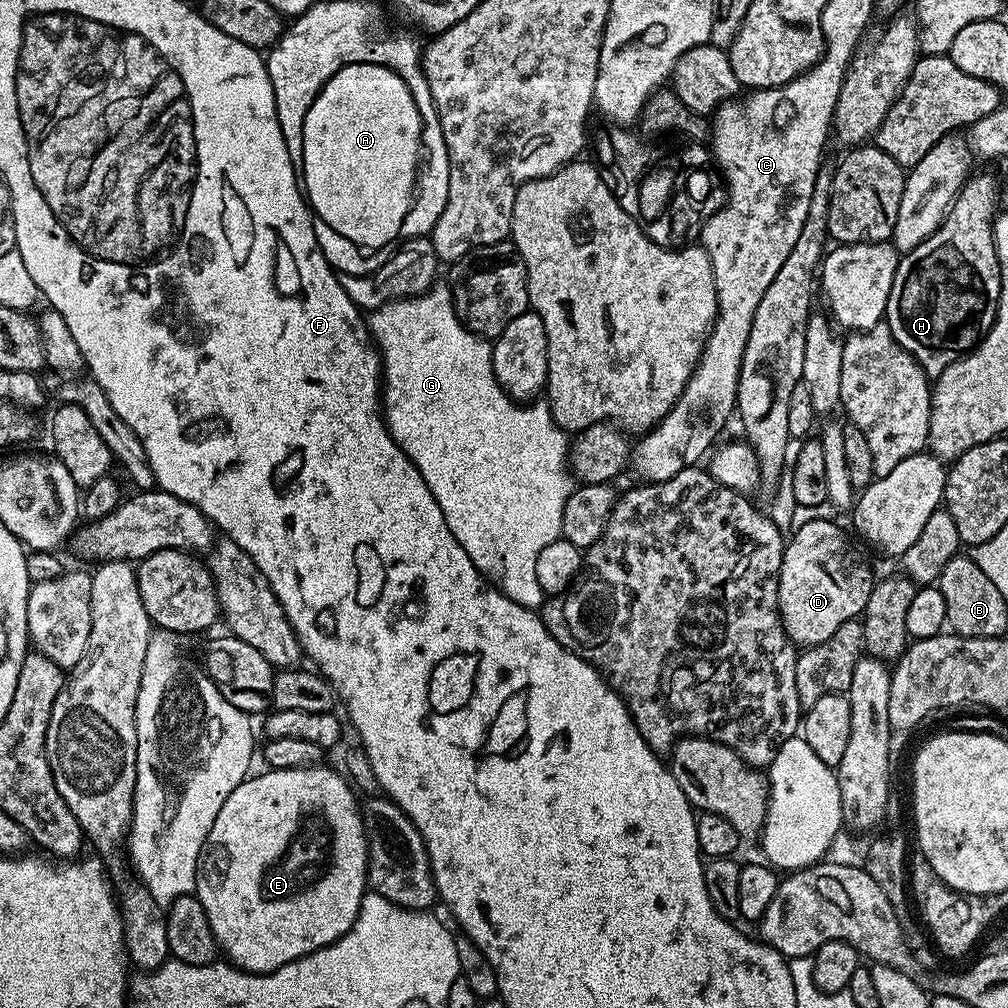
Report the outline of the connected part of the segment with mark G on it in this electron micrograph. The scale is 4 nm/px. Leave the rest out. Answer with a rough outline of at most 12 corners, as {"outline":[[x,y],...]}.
{"outline":[[447,283],[367,317],[382,415],[470,562],[544,607],[570,436]]}

